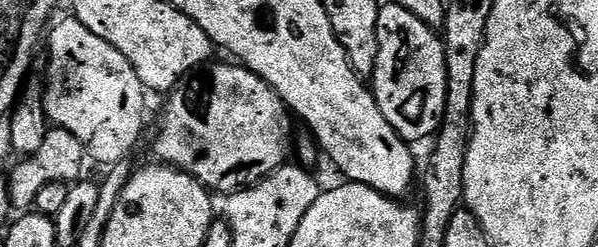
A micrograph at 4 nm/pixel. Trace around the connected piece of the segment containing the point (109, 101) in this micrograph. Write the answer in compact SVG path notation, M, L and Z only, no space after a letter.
M58 19L47 32L49 81L43 87L48 123L75 134L86 153L104 166L122 163L141 134L141 103L147 89L115 46L91 34L83 22L68 19Z

